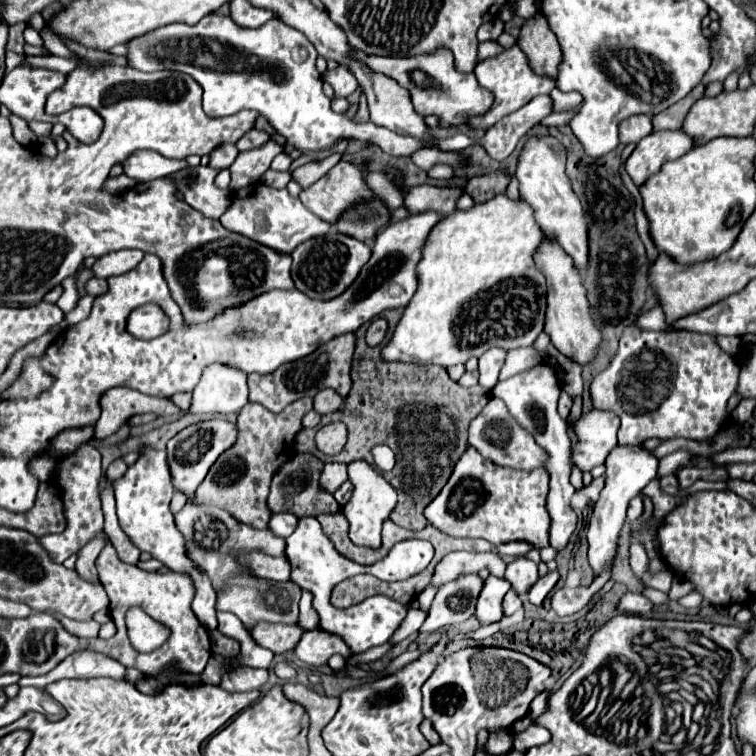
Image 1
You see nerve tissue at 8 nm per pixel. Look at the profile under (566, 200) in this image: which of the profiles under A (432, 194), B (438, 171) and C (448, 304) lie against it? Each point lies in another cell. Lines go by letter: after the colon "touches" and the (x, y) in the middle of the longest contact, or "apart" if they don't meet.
A: apart
B: apart
C: touches (534, 215)

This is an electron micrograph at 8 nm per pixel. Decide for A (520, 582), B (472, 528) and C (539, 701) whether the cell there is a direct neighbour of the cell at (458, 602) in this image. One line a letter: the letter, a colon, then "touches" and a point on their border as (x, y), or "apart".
A: apart
B: apart
C: apart

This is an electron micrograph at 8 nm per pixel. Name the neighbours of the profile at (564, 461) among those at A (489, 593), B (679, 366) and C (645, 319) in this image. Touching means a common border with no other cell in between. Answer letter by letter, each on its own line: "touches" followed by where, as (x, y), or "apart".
A: apart
B: apart
C: apart

